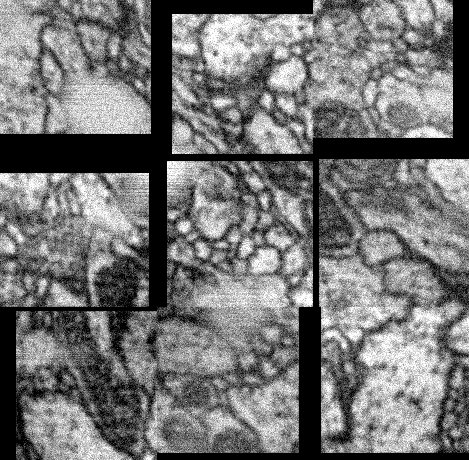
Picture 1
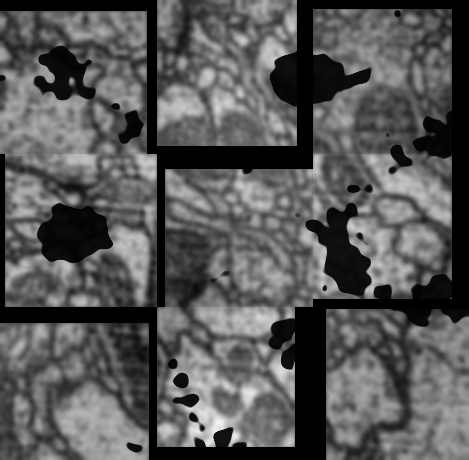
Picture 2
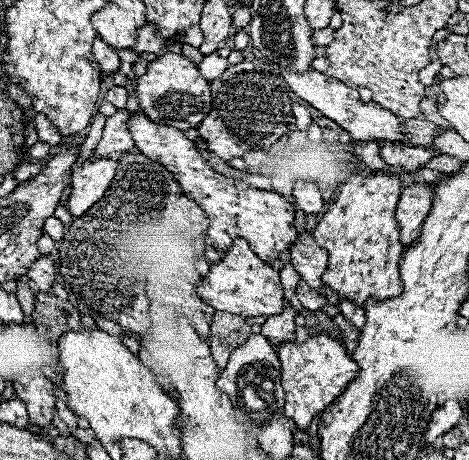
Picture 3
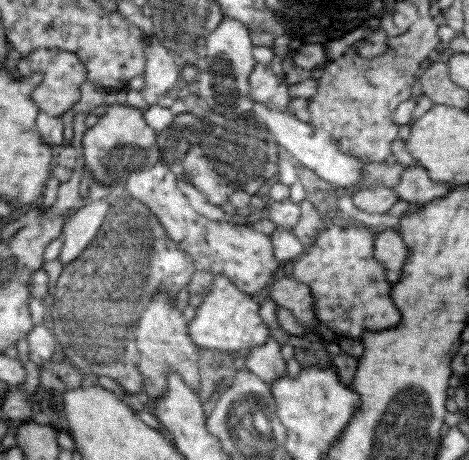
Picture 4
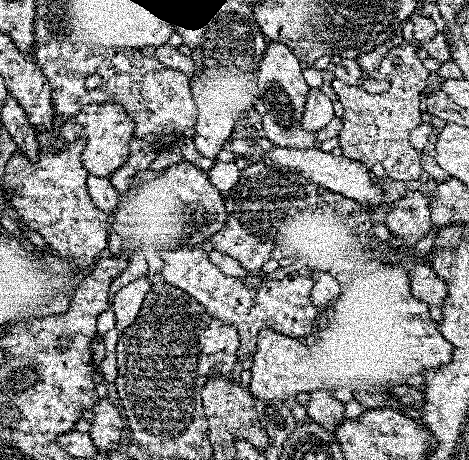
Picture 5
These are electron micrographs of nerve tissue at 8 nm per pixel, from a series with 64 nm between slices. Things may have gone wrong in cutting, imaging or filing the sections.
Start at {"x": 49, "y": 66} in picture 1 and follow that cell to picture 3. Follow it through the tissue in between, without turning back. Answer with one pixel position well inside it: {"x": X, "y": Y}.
{"x": 108, "y": 60}

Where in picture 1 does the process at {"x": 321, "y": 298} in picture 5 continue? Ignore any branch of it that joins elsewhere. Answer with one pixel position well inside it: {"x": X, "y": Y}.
{"x": 264, "y": 264}

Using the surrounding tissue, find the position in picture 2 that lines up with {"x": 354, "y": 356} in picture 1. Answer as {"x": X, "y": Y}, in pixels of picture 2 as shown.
{"x": 399, "y": 335}

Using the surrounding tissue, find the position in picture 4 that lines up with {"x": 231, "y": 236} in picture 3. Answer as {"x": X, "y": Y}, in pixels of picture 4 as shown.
{"x": 214, "y": 274}

